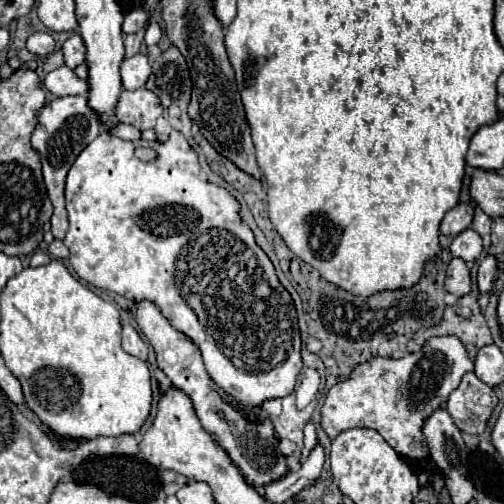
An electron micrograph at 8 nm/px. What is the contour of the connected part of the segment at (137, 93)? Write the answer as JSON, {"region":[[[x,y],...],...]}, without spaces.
{"region":[[[147,88],[123,90],[123,94],[119,94],[119,106],[115,108],[115,114],[119,122],[147,130],[155,128],[157,118],[163,114],[163,106],[159,96]]]}

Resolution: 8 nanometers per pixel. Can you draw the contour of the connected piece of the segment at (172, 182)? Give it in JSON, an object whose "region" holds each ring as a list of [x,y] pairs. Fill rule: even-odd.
{"region":[[[107,130],[101,132],[73,162],[73,166],[67,174],[65,198],[67,198],[67,212],[69,212],[69,230],[67,230],[67,236],[63,238],[63,242],[69,248],[69,262],[71,262],[73,270],[77,272],[77,276],[81,280],[85,280],[87,284],[93,284],[101,290],[115,292],[115,294],[119,294],[127,300],[137,300],[137,302],[149,300],[149,302],[153,302],[163,312],[163,316],[171,322],[173,328],[187,334],[199,346],[199,350],[203,354],[205,370],[211,376],[211,380],[221,390],[225,390],[235,400],[239,400],[241,404],[259,406],[269,398],[283,398],[283,396],[289,396],[295,390],[295,380],[297,380],[303,364],[301,364],[301,354],[299,354],[301,352],[301,338],[299,338],[297,312],[295,312],[293,298],[283,288],[283,284],[279,282],[269,256],[257,246],[251,228],[241,220],[239,200],[233,194],[229,194],[223,186],[199,180],[197,152],[191,148],[191,144],[187,142],[187,138],[181,132],[173,130],[169,134],[167,142],[157,142],[157,140],[155,142],[147,142],[147,140],[127,142],[127,140],[121,140],[121,138],[113,138]],[[137,146],[153,148],[157,152],[157,158],[151,160],[151,162],[141,162],[133,154],[133,150]]]}

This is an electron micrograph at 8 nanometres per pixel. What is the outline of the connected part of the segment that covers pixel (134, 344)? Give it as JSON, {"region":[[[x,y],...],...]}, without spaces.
{"region":[[[123,324],[123,350],[135,358],[147,360],[147,342],[131,324]]]}

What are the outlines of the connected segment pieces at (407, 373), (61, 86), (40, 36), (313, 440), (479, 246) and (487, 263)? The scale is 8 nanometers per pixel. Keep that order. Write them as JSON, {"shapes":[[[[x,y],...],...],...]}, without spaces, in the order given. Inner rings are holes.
{"shapes":[[[[455,336],[429,338],[421,350],[405,354],[403,358],[371,358],[369,362],[359,364],[349,380],[337,382],[327,392],[321,408],[321,426],[331,438],[347,428],[373,428],[397,454],[411,460],[427,458],[429,448],[421,432],[423,420],[447,402],[449,394],[471,370],[473,362],[469,360],[463,342]]],[[[61,66],[53,72],[49,72],[43,80],[45,88],[53,92],[55,96],[73,96],[73,94],[83,94],[87,96],[87,80],[79,78],[71,68]]],[[[35,32],[27,40],[27,50],[37,54],[37,56],[47,56],[47,54],[53,52],[53,48],[55,48],[53,36],[47,34],[47,32]]],[[[310,420],[304,428],[304,446],[300,457],[301,463],[307,459],[309,452],[315,447],[315,444],[317,444],[316,428],[314,423]]],[[[467,228],[463,230],[461,234],[455,236],[455,240],[451,242],[451,256],[457,256],[457,258],[463,258],[465,262],[473,262],[479,258],[483,250],[483,242],[481,242],[481,236],[473,230],[473,228]]],[[[487,256],[479,270],[477,270],[477,286],[479,286],[479,292],[485,294],[491,290],[493,286],[493,280],[495,280],[495,274],[497,274],[497,260],[493,256]]]]}

